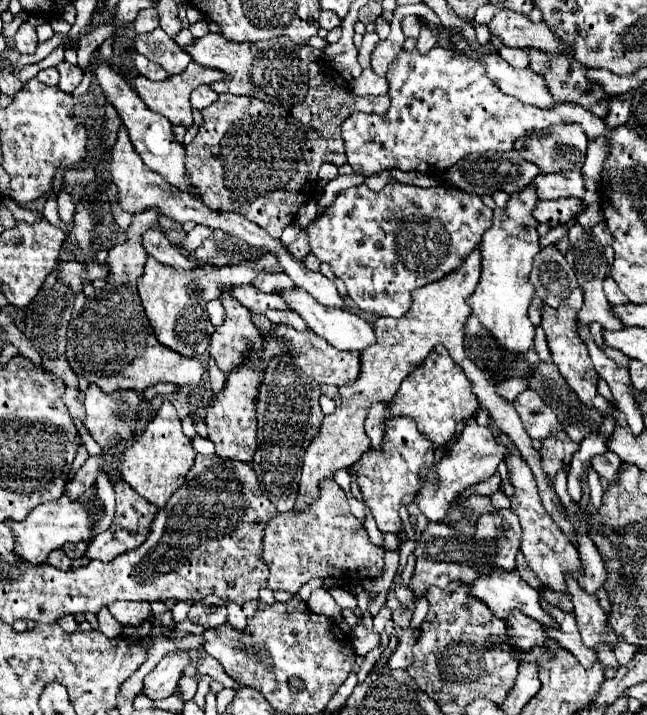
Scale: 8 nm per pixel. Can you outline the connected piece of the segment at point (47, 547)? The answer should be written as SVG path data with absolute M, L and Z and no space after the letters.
M64 494L62 498L54 500L54 502L46 502L36 506L24 522L14 522L14 520L6 520L4 524L12 530L14 534L14 554L20 556L22 560L26 558L26 562L30 564L42 564L46 562L48 554L52 550L62 548L66 542L80 542L80 540L90 540L90 526L96 522L98 518L92 516L90 508L82 502L70 502L68 496Z

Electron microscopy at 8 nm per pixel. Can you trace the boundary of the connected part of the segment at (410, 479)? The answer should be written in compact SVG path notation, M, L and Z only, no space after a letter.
M406 416L390 418L386 420L386 430L384 430L384 440L382 440L382 450L370 448L368 452L362 454L362 458L352 466L356 484L362 492L362 498L366 500L366 506L370 508L376 526L380 532L392 532L398 534L402 522L398 520L398 506L404 496L414 494L414 488L418 488L418 468L422 464L432 464L434 462L434 444L424 438L414 420Z

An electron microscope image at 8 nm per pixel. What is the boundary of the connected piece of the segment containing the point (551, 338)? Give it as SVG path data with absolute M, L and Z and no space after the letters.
M576 288L566 300L562 300L562 304L558 308L550 308L550 306L542 306L542 322L540 326L546 332L546 340L548 340L548 348L552 354L552 360L556 362L560 374L564 376L564 380L568 382L568 386L576 392L576 396L590 406L594 396L596 396L596 384L598 384L598 374L594 372L592 360L586 352L586 346L578 340L578 334L574 332L574 324L576 324L576 312L582 306L582 290Z

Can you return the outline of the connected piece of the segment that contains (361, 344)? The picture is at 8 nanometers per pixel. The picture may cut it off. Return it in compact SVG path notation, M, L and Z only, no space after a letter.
M292 288L292 290L282 290L278 292L282 296L282 300L286 302L286 306L294 312L298 312L302 316L302 320L306 322L306 326L316 332L318 336L322 336L324 340L328 340L330 344L334 344L336 348L342 350L366 350L368 346L372 346L376 342L376 334L372 330L372 324L368 320L364 320L362 316L350 312L350 310L342 310L342 308L328 308L324 304L320 304L318 300L314 300L306 290L302 288Z

